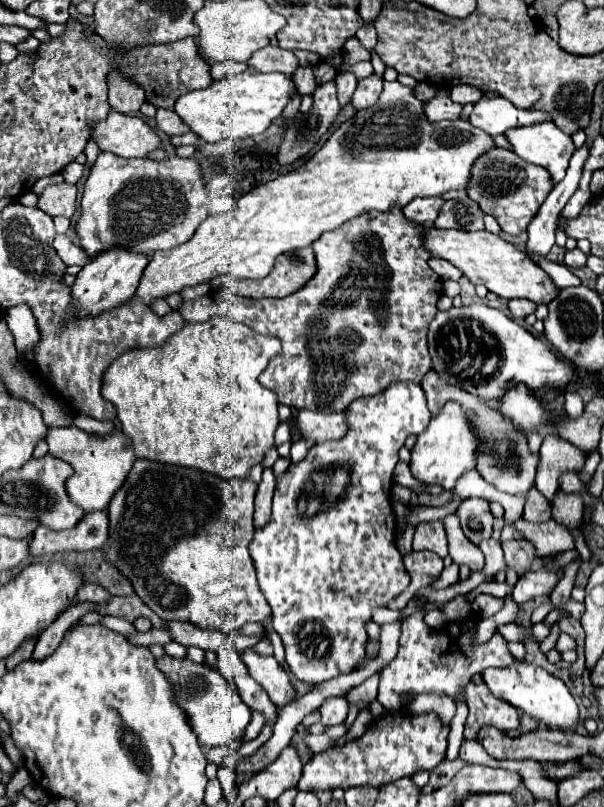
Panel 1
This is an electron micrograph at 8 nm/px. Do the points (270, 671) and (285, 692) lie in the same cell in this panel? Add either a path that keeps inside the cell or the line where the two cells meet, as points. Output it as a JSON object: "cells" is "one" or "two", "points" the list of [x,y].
{"cells":"one","points":[[280,683]]}

